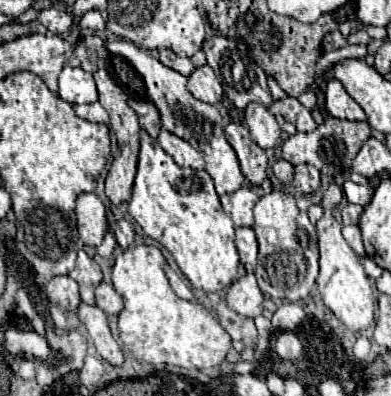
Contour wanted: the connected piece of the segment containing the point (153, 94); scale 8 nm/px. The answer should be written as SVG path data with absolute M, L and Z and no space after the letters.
M126 40L106 42L106 44L108 44L108 50L112 54L124 56L140 72L140 76L144 78L146 90L148 90L148 98L158 106L158 110L162 114L164 128L170 130L172 134L178 134L180 138L186 138L186 142L190 142L198 152L202 152L202 156L206 160L206 172L212 176L218 196L236 192L244 184L244 176L240 172L238 158L236 158L232 146L228 144L228 140L224 136L220 112L212 104L206 104L206 102L196 100L186 90L186 76L182 76L176 70L164 66L158 58L150 56L146 50L134 46L132 42L126 42Z

